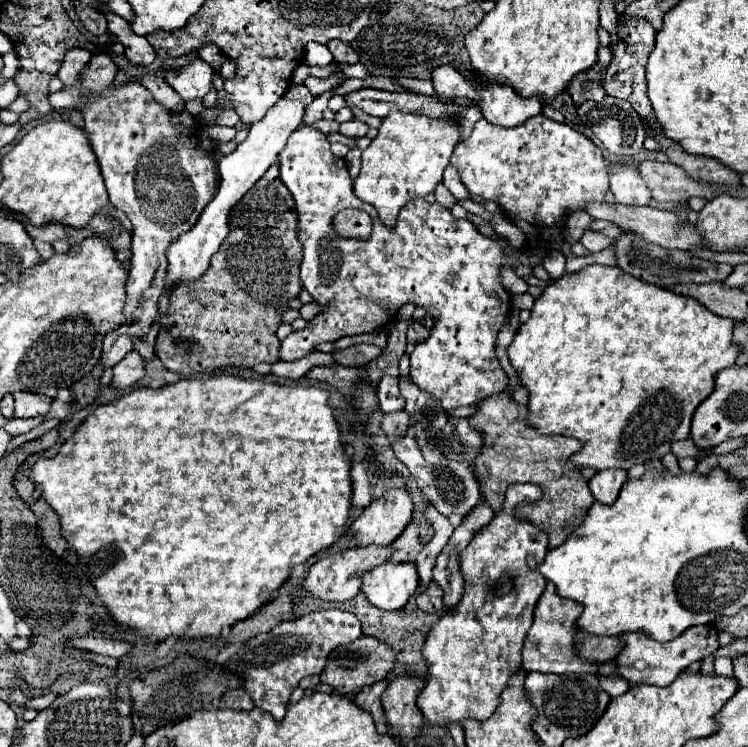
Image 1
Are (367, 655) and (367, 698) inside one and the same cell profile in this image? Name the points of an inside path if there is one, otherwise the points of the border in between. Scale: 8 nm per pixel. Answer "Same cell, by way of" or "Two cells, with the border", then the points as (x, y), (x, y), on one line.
Two cells, with the border (353, 698), (357, 694), (359, 694), (359, 692), (365, 686), (371, 686), (371, 684), (375, 684), (375, 682), (390, 679)

